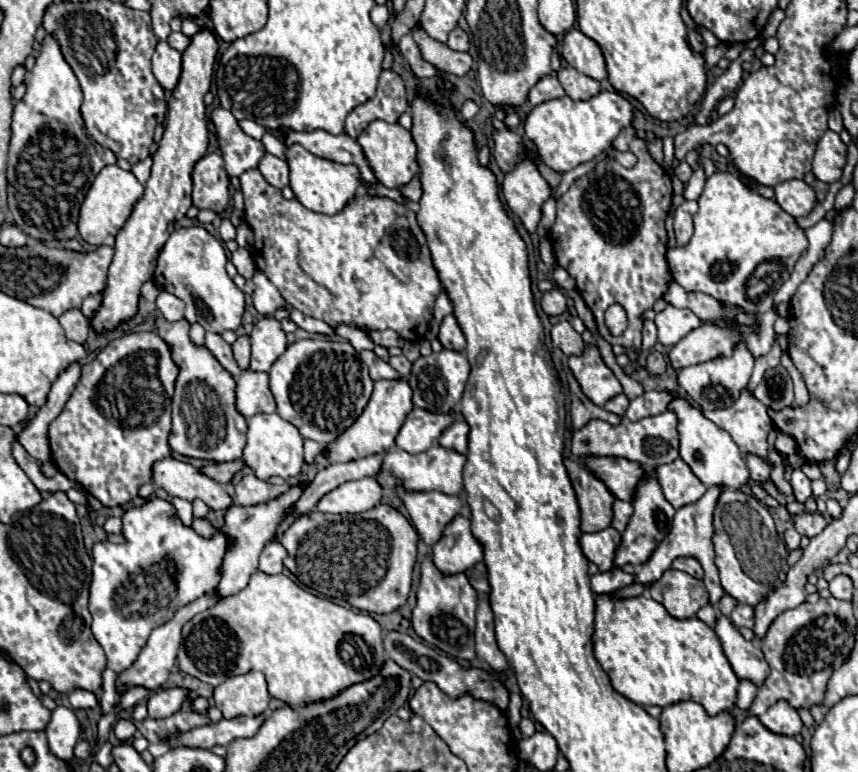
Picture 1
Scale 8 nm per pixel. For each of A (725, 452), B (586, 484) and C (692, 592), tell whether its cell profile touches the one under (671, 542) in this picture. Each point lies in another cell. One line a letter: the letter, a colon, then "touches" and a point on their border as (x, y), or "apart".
A: touches (715, 486)
B: apart
C: touches (707, 590)

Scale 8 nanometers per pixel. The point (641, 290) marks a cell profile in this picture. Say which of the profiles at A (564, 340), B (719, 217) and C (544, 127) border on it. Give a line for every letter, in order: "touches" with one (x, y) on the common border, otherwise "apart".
A: apart
B: touches (668, 264)
C: touches (619, 133)

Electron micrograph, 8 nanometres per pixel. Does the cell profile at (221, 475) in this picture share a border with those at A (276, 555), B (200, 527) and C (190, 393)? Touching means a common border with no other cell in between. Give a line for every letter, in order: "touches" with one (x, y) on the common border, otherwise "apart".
A: apart
B: apart
C: touches (227, 461)

